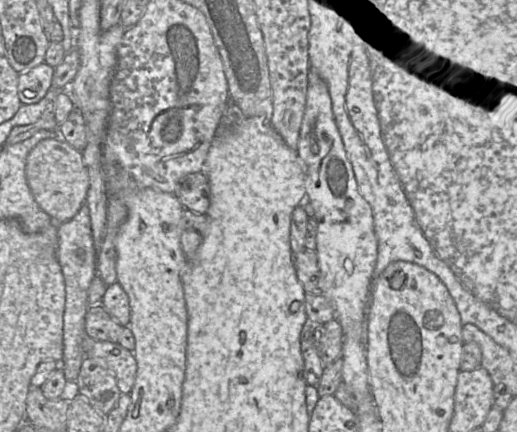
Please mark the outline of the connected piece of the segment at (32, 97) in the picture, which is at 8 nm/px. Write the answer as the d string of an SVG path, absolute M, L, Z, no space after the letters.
M45 63L19 73L18 96L22 104L34 104L45 97L52 87L54 68Z

